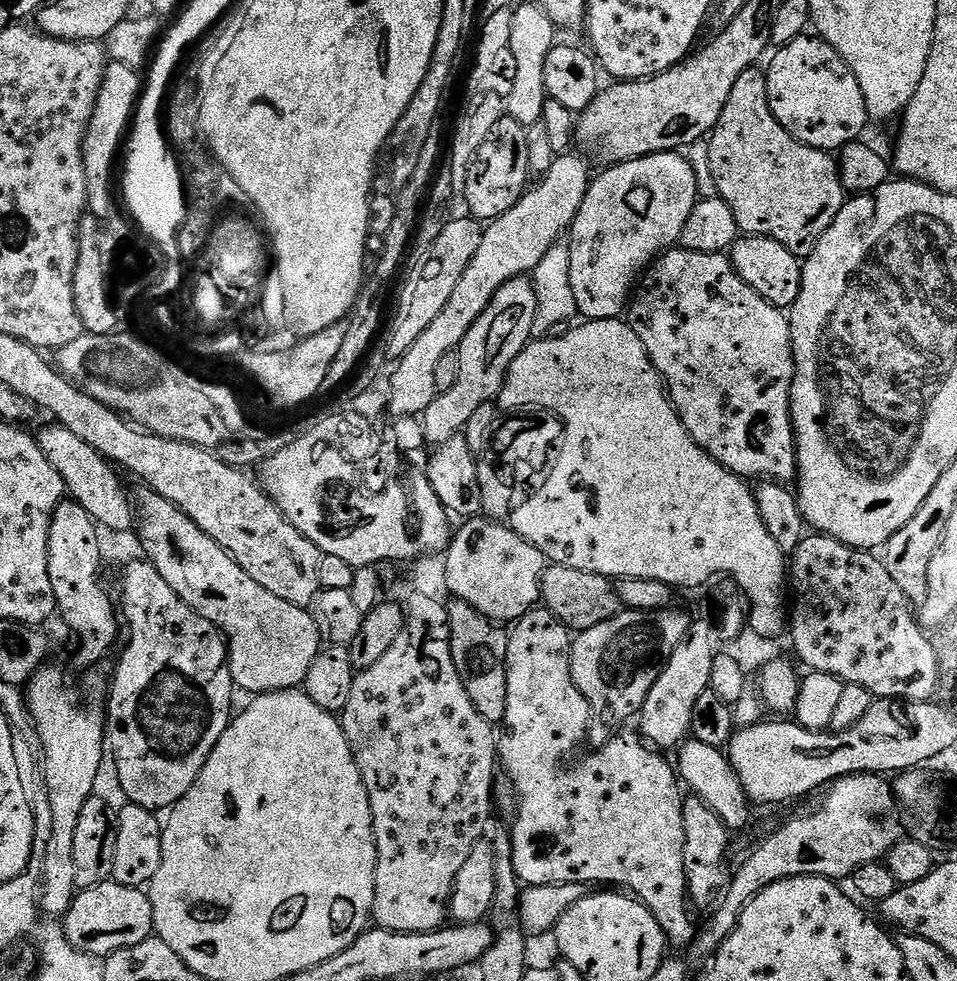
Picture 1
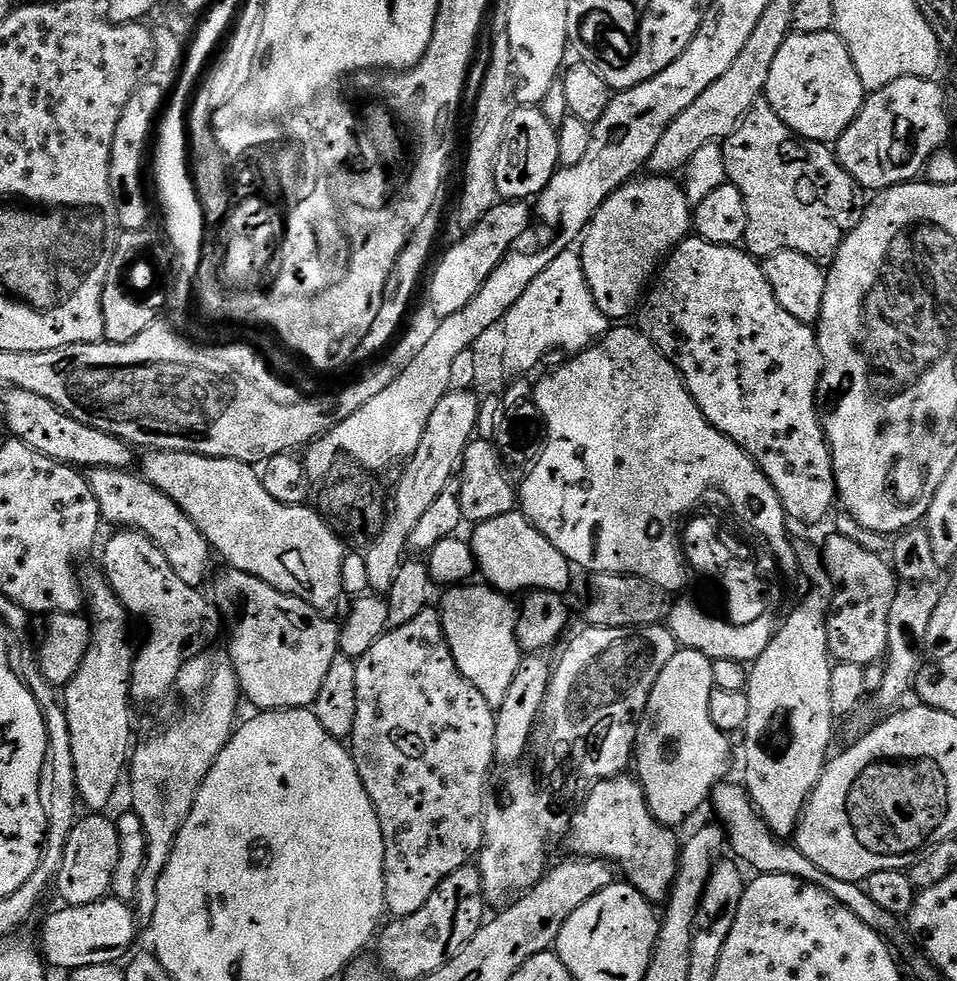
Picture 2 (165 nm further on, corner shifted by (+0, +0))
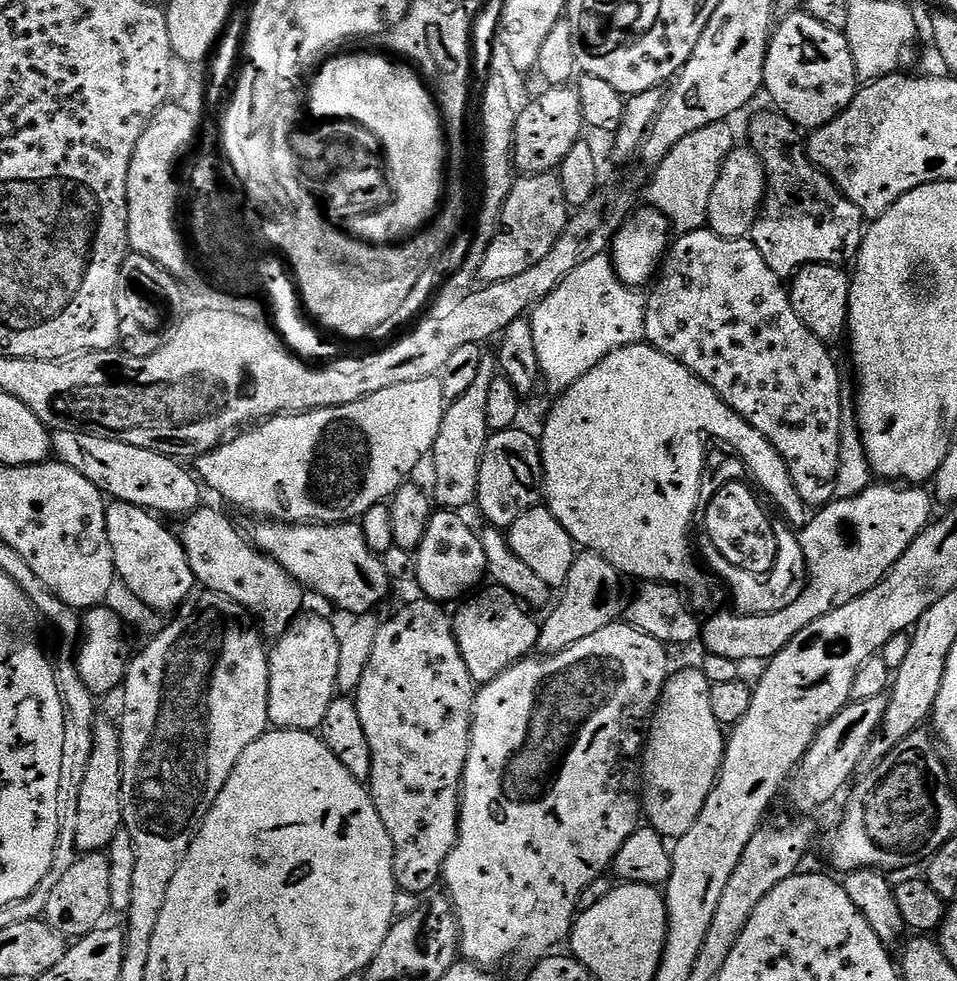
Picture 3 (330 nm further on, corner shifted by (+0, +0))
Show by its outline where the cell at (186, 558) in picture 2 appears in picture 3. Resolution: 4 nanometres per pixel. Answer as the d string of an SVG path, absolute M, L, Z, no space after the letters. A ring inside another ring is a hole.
M201 506L191 513L183 521L184 524L178 528L178 535L182 546L188 555L190 570L194 570L194 578L201 589L217 592L234 602L238 602L247 612L252 613L253 617L264 619L263 627L287 629L301 615L300 607L304 604L305 589L301 588L297 580L286 574L282 566L278 566L270 557L254 547L253 541L247 535L244 536L236 529L236 524L224 512L219 512L216 508Z

